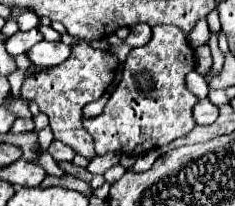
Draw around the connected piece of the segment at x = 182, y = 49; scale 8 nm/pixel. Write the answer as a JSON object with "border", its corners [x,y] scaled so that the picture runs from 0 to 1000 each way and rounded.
{"border":[[[736,121],[647,131],[647,189],[613,228],[579,228],[528,296],[519,393],[417,568],[349,578],[357,626],[409,684],[409,743],[604,752],[664,714],[809,646],[834,617],[817,519],[843,471],[791,432],[783,374],[834,316],[826,248],[791,170]]]}

